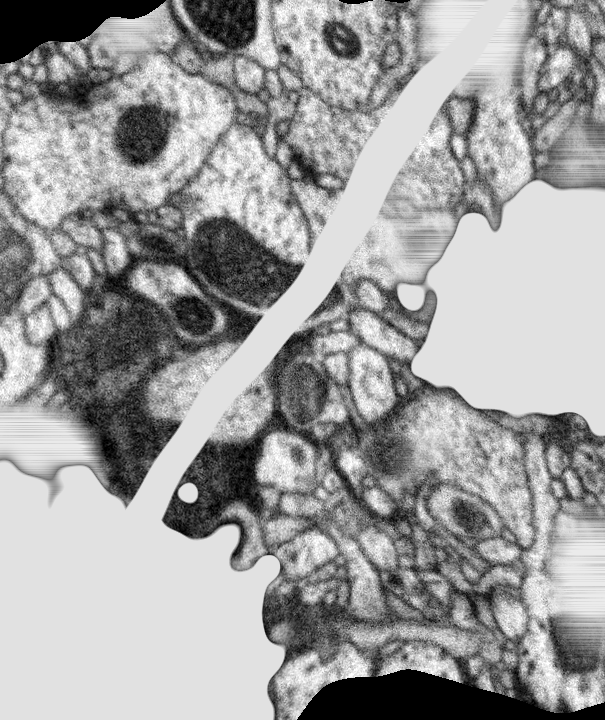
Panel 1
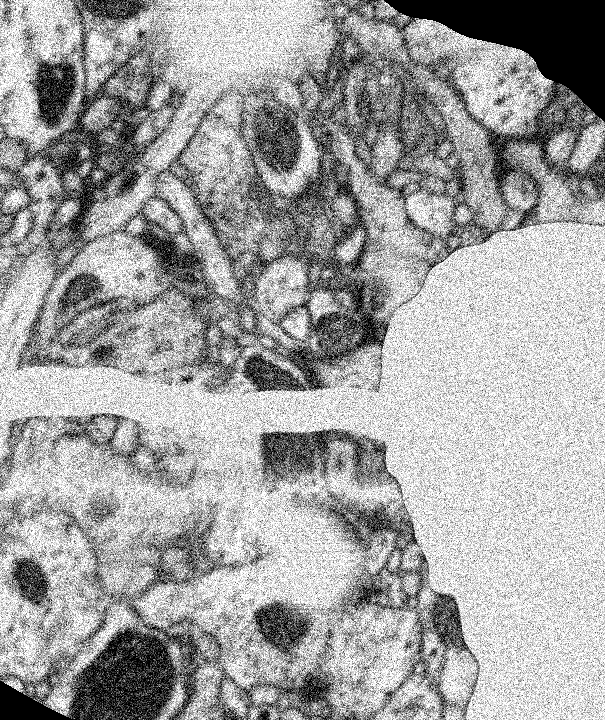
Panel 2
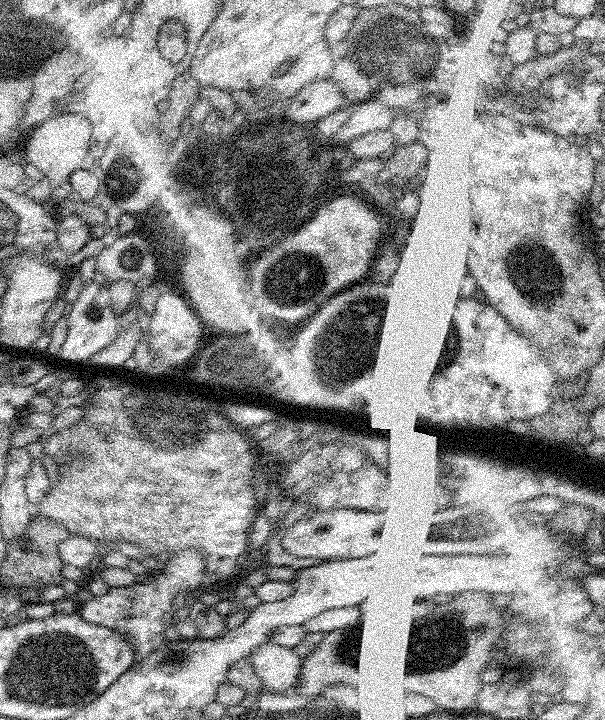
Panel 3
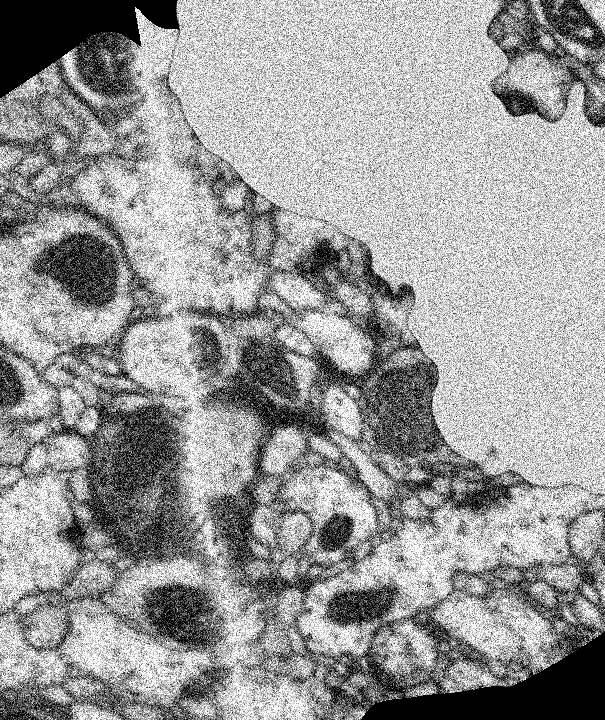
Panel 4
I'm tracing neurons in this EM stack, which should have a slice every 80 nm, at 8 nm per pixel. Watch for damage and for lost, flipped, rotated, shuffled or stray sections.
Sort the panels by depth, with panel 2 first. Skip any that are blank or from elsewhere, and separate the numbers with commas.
2, 1, 3, 4

